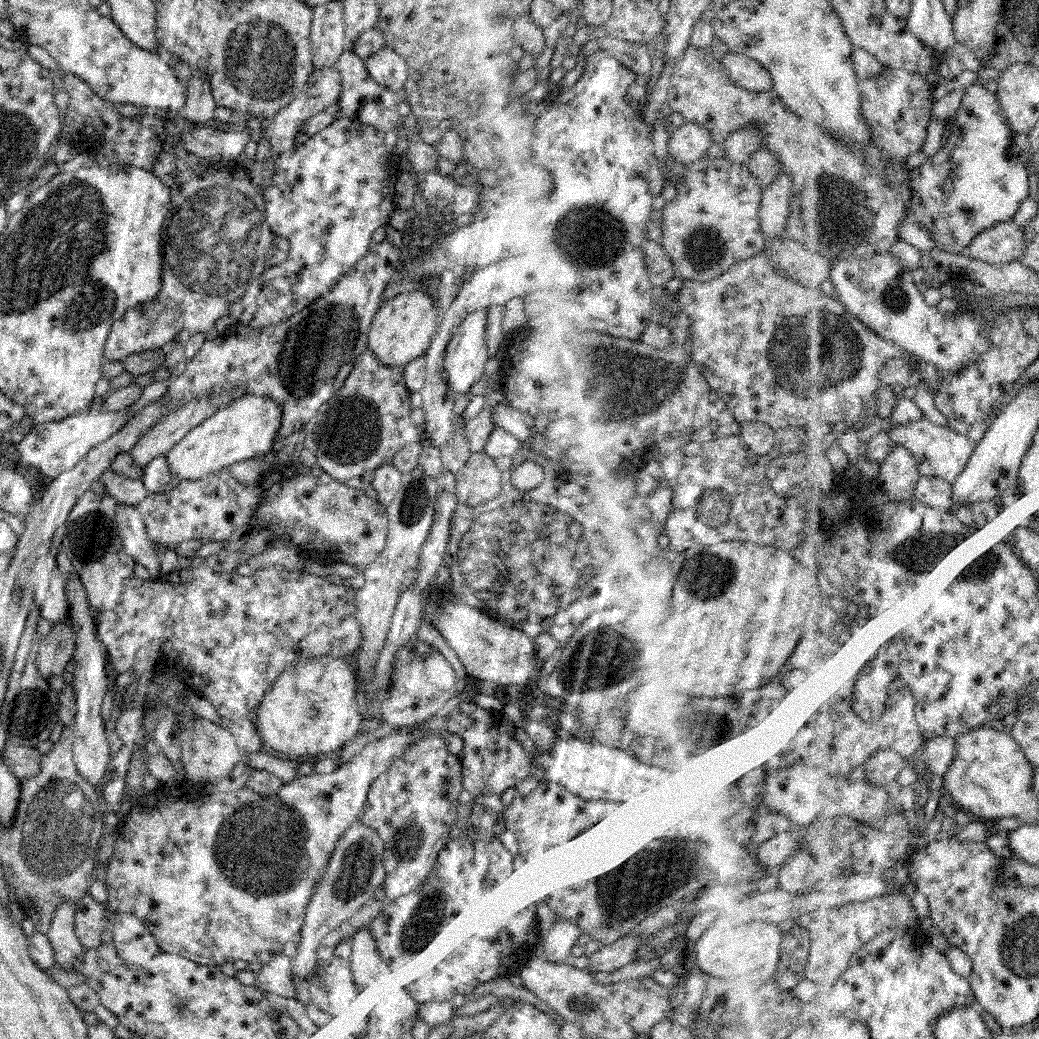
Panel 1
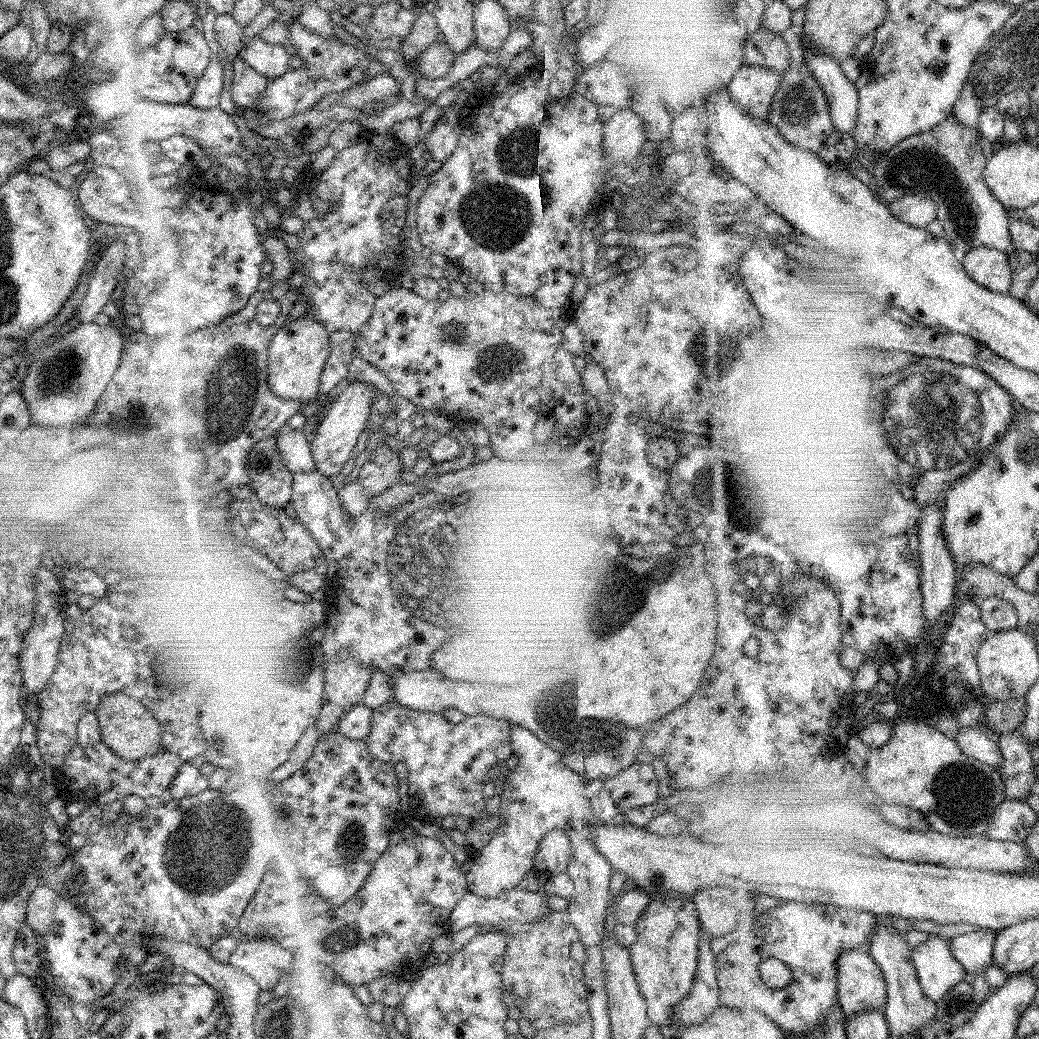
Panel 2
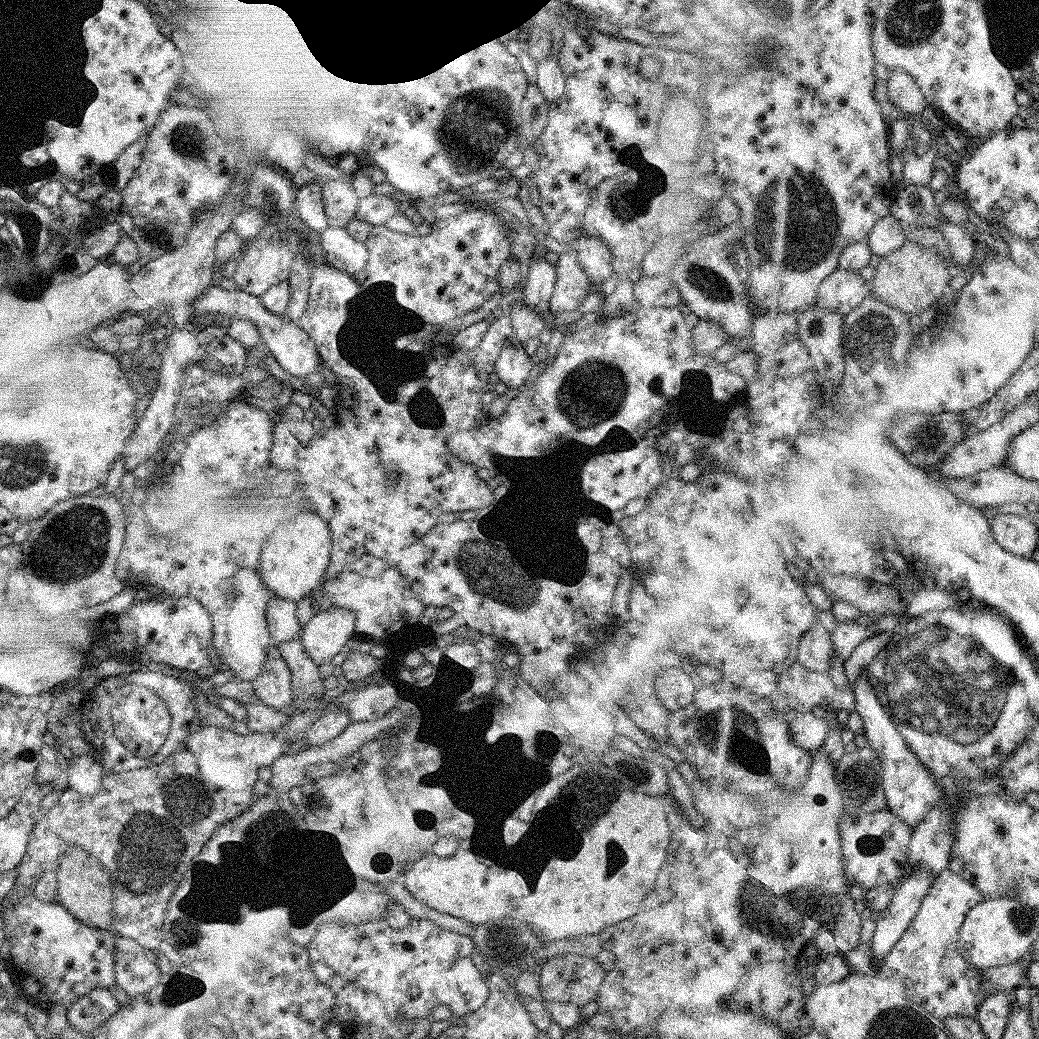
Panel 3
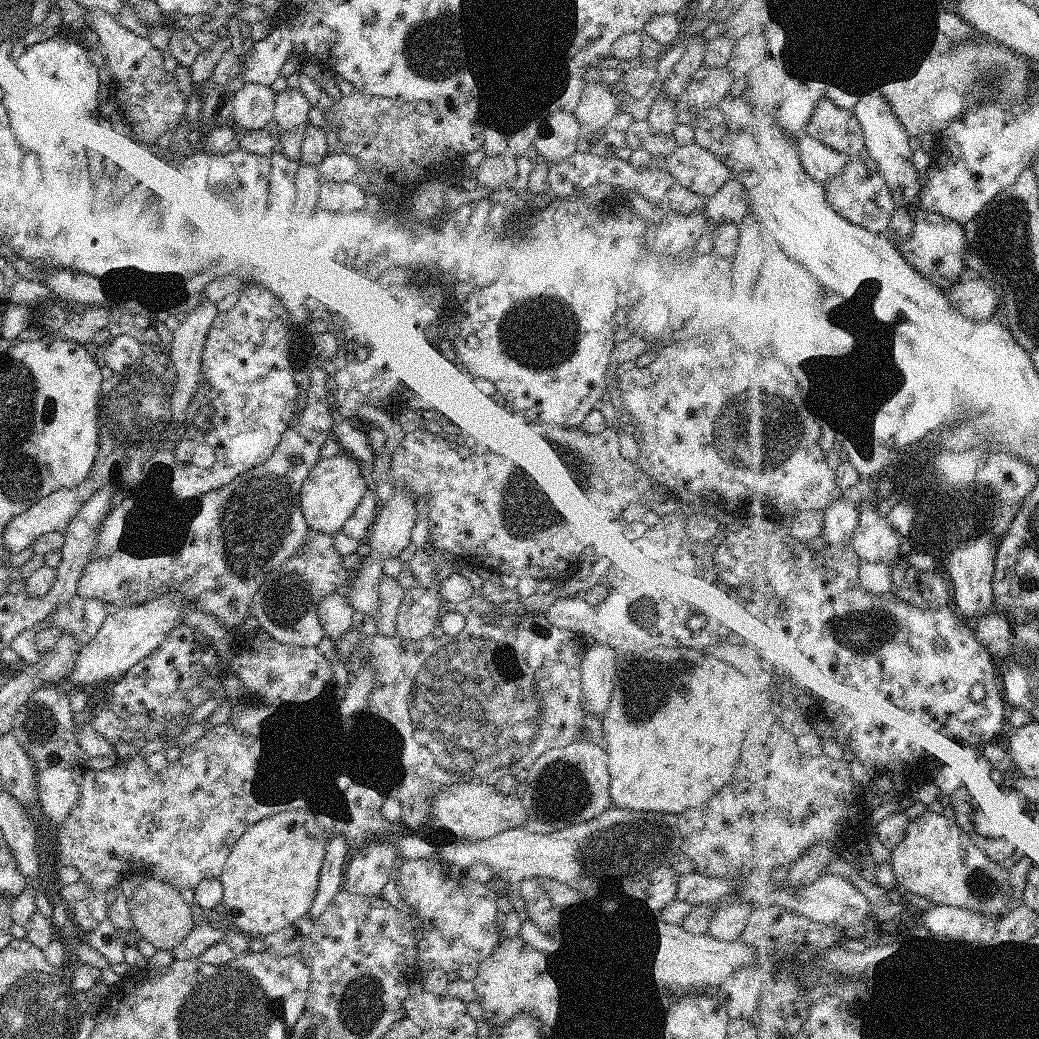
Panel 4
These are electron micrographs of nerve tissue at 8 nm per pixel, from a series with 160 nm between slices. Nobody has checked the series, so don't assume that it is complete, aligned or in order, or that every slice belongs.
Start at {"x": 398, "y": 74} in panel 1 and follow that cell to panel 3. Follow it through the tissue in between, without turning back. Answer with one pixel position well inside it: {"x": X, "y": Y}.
{"x": 340, "y": 253}

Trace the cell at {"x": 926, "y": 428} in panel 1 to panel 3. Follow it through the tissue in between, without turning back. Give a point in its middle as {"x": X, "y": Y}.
{"x": 808, "y": 731}

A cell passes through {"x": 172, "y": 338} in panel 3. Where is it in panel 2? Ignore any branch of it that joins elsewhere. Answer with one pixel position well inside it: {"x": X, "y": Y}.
{"x": 108, "y": 266}

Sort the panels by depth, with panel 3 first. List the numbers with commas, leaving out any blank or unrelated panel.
3, 2, 4, 1

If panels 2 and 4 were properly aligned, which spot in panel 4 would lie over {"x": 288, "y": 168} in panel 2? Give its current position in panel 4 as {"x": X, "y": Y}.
{"x": 311, "y": 316}

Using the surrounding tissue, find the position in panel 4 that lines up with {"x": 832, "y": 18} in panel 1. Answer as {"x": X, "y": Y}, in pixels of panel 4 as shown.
{"x": 783, "y": 110}

